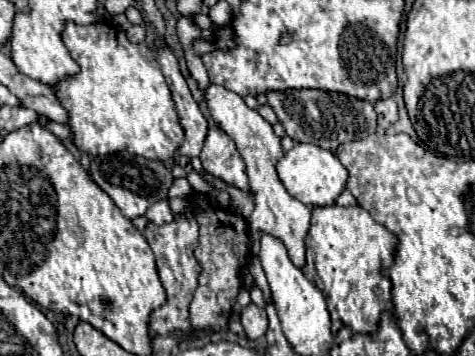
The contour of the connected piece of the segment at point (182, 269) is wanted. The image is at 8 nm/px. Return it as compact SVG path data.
M185 218L185 220L175 220L169 224L153 224L149 222L143 230L143 236L147 238L153 254L155 254L155 262L157 262L157 272L161 278L161 284L167 292L167 302L163 306L159 306L157 310L151 312L149 316L149 326L155 334L167 336L171 334L175 328L179 330L187 330L187 310L189 310L189 302L193 298L193 290L197 288L197 278L201 272L201 264L195 258L195 248L199 242L199 226L195 218Z

